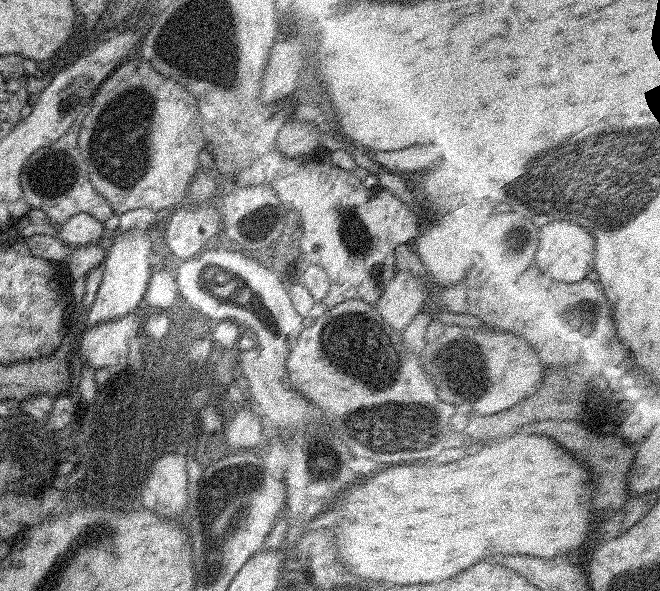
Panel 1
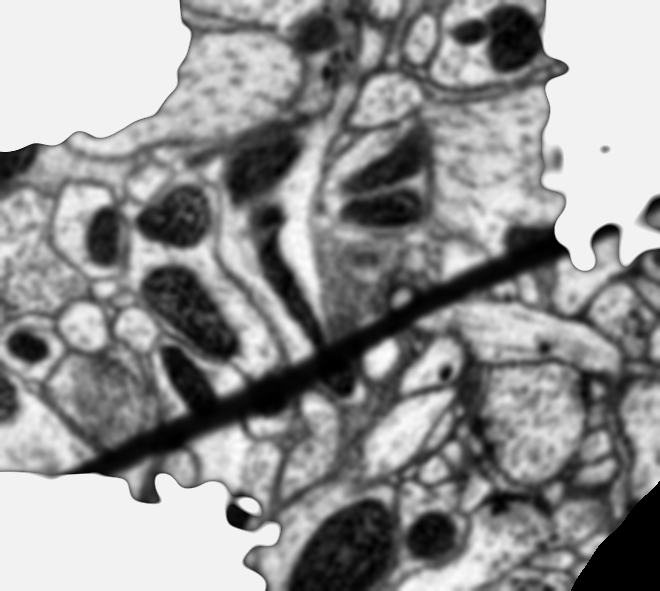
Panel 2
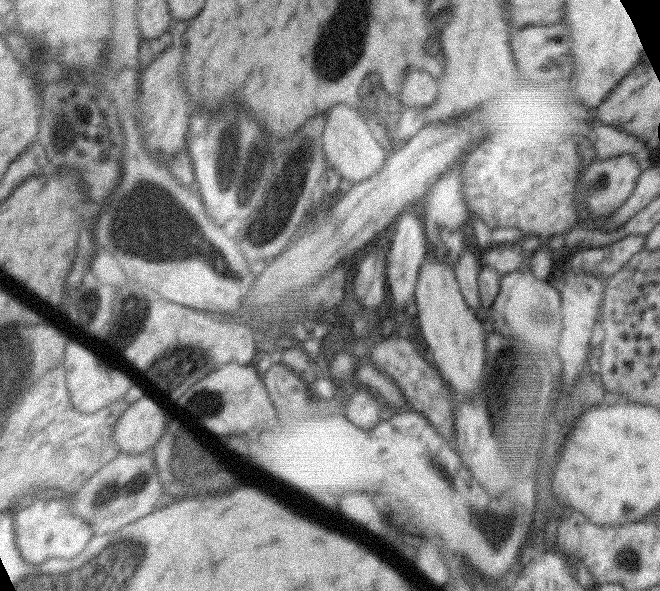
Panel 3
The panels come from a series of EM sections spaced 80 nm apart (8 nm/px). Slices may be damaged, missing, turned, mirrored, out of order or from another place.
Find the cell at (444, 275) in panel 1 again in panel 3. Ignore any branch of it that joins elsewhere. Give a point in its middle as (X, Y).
(141, 426)

